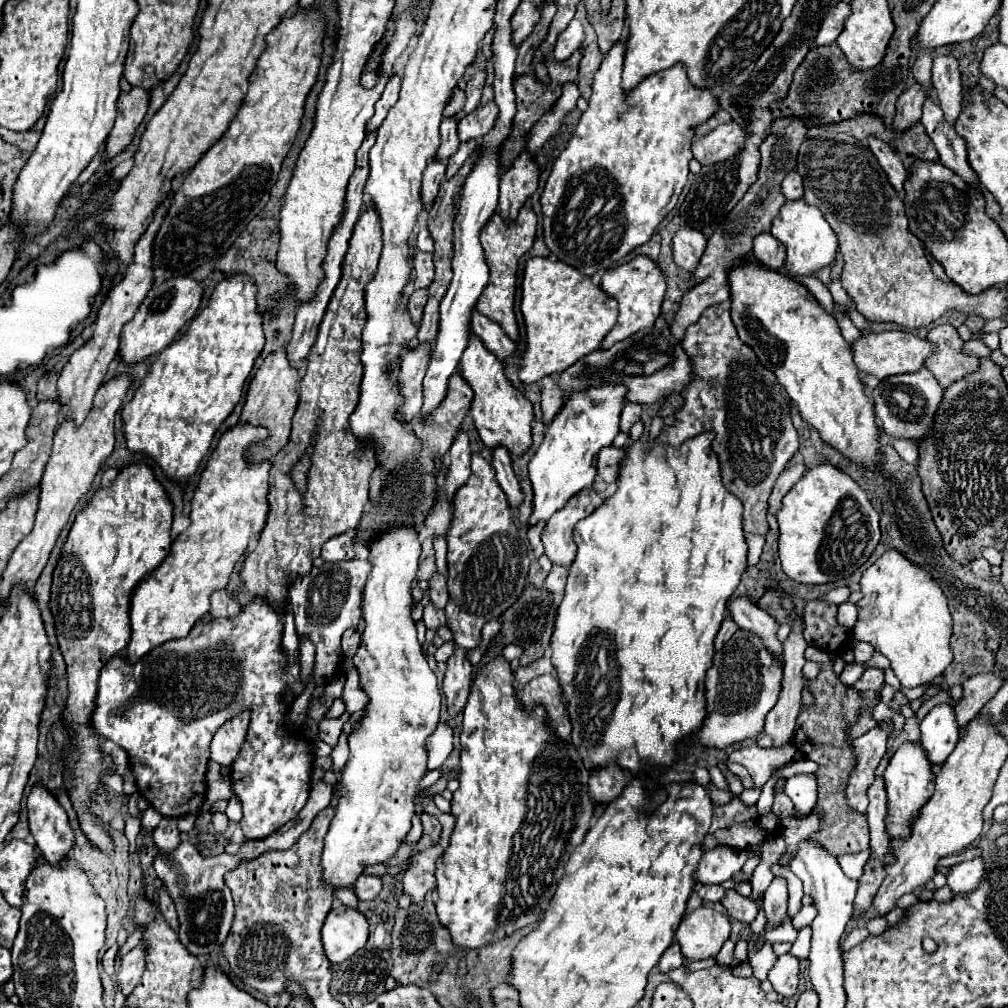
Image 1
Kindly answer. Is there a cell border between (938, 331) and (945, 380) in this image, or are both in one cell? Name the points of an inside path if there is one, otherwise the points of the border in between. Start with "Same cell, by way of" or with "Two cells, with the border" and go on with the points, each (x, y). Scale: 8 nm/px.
Same cell, by way of (950, 356)

